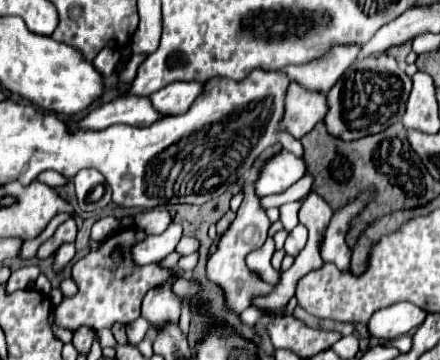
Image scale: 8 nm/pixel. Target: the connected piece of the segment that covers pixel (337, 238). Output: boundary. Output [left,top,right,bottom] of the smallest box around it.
[320,189,374,271]

